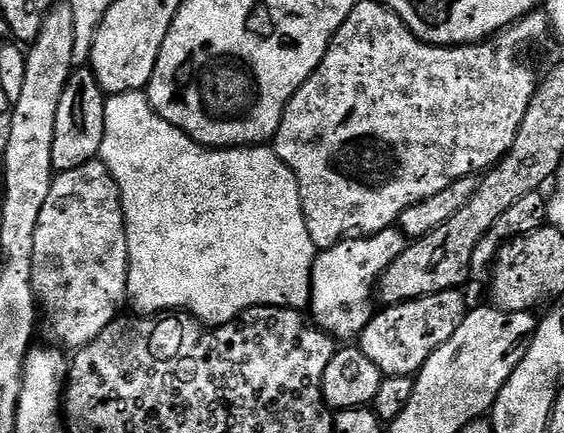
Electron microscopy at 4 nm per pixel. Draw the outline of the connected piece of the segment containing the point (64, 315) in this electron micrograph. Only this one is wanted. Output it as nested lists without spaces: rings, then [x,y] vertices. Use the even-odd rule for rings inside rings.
[[[95,159],[72,171],[59,172],[36,222],[36,239],[32,247],[32,287],[44,314],[46,333],[54,340],[51,342],[63,350],[77,351],[92,343],[92,339],[96,339],[104,327],[117,321],[128,305],[129,270],[122,200],[116,179],[112,179],[106,164],[101,159]]]

